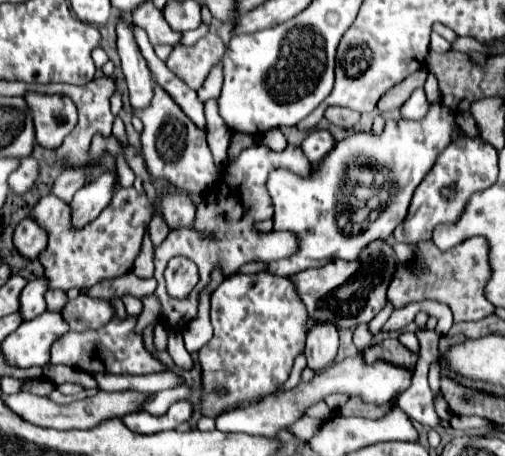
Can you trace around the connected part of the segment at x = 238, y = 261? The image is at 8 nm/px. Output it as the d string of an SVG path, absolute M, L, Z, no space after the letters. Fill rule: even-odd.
M251 145L251 147L243 149L237 157L227 159L221 179L217 181L217 185L213 189L209 189L205 193L203 201L197 207L197 227L185 227L183 231L169 231L167 239L155 249L157 289L153 295L157 297L157 301L161 305L159 319L167 329L173 329L173 331L183 329L185 325L189 325L191 321L197 319L199 295L211 283L213 269L221 269L223 277L229 279L229 277L237 275L245 263L277 261L277 259L289 257L289 255L293 255L293 251L297 251L297 243L295 243L293 235L289 235L287 231L269 231L269 233L257 231L259 221L273 217L273 203L267 193L265 181L267 181L269 171L275 167L287 167L297 175L309 175L309 161L303 155L301 147L287 145L285 151L277 153L265 145ZM219 231L225 235L225 239L221 239L221 241L209 239L209 235L219 235ZM177 255L189 257L199 267L199 275L201 275L193 295L185 301L169 299L169 295L165 291L163 271L167 267L167 261Z

